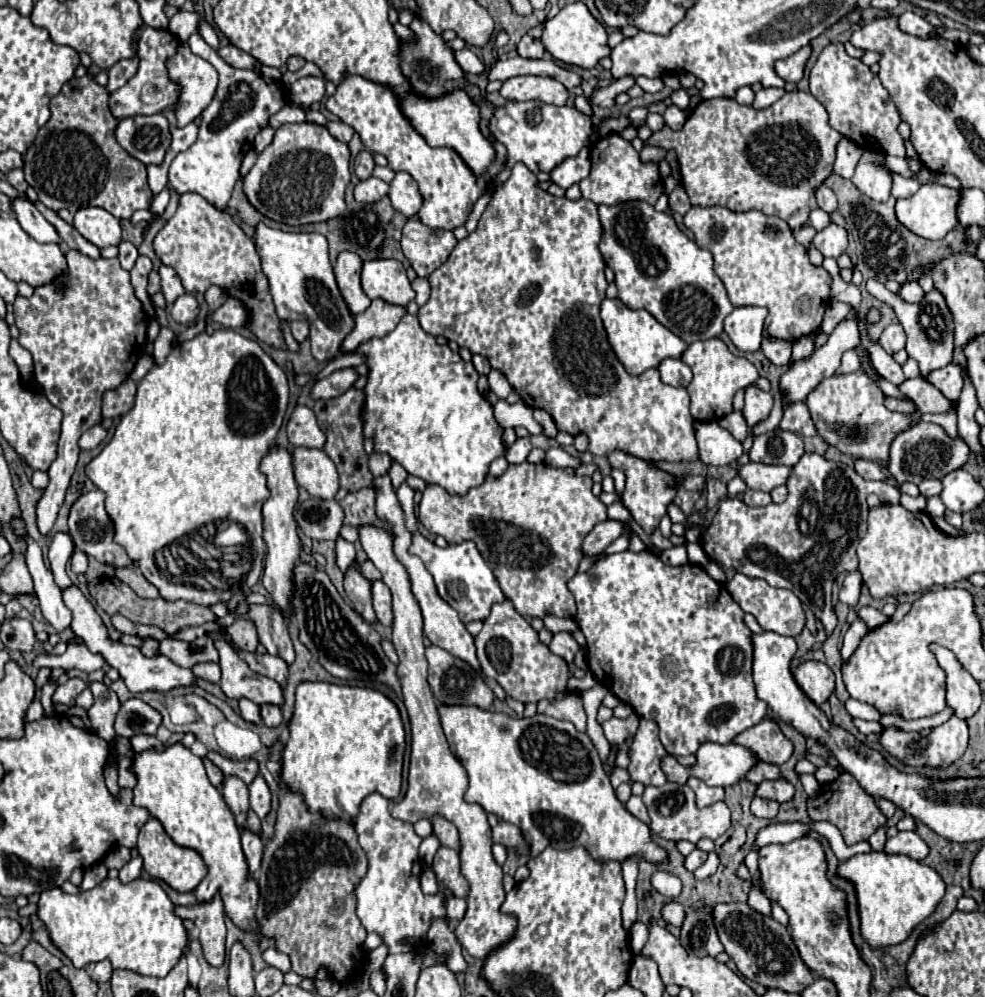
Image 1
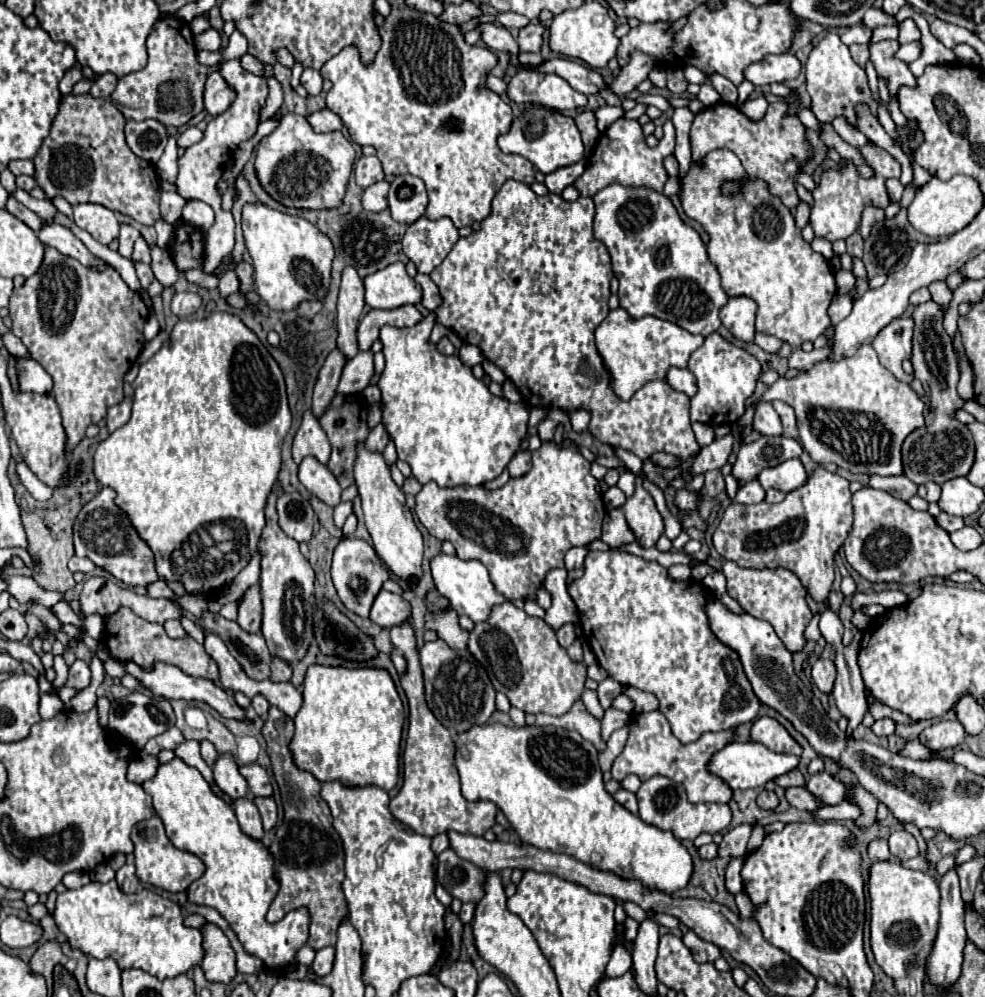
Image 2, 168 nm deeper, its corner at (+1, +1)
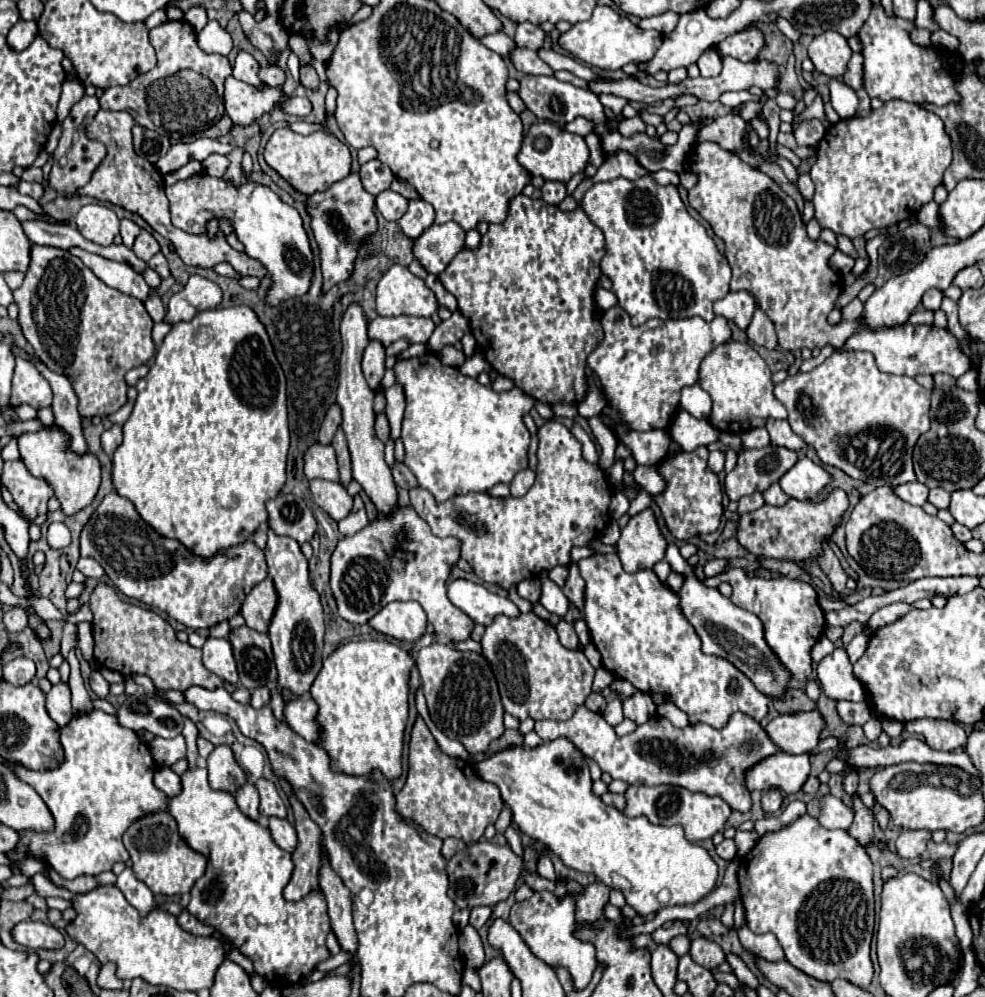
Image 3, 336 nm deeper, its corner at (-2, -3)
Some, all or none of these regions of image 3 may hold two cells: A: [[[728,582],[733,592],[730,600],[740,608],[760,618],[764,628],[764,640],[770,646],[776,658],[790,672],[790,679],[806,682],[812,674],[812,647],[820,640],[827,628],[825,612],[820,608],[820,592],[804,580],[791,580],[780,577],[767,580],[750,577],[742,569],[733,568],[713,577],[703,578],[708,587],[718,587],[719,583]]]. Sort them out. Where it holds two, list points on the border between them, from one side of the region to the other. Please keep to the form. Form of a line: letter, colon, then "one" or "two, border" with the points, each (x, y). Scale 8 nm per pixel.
A: one

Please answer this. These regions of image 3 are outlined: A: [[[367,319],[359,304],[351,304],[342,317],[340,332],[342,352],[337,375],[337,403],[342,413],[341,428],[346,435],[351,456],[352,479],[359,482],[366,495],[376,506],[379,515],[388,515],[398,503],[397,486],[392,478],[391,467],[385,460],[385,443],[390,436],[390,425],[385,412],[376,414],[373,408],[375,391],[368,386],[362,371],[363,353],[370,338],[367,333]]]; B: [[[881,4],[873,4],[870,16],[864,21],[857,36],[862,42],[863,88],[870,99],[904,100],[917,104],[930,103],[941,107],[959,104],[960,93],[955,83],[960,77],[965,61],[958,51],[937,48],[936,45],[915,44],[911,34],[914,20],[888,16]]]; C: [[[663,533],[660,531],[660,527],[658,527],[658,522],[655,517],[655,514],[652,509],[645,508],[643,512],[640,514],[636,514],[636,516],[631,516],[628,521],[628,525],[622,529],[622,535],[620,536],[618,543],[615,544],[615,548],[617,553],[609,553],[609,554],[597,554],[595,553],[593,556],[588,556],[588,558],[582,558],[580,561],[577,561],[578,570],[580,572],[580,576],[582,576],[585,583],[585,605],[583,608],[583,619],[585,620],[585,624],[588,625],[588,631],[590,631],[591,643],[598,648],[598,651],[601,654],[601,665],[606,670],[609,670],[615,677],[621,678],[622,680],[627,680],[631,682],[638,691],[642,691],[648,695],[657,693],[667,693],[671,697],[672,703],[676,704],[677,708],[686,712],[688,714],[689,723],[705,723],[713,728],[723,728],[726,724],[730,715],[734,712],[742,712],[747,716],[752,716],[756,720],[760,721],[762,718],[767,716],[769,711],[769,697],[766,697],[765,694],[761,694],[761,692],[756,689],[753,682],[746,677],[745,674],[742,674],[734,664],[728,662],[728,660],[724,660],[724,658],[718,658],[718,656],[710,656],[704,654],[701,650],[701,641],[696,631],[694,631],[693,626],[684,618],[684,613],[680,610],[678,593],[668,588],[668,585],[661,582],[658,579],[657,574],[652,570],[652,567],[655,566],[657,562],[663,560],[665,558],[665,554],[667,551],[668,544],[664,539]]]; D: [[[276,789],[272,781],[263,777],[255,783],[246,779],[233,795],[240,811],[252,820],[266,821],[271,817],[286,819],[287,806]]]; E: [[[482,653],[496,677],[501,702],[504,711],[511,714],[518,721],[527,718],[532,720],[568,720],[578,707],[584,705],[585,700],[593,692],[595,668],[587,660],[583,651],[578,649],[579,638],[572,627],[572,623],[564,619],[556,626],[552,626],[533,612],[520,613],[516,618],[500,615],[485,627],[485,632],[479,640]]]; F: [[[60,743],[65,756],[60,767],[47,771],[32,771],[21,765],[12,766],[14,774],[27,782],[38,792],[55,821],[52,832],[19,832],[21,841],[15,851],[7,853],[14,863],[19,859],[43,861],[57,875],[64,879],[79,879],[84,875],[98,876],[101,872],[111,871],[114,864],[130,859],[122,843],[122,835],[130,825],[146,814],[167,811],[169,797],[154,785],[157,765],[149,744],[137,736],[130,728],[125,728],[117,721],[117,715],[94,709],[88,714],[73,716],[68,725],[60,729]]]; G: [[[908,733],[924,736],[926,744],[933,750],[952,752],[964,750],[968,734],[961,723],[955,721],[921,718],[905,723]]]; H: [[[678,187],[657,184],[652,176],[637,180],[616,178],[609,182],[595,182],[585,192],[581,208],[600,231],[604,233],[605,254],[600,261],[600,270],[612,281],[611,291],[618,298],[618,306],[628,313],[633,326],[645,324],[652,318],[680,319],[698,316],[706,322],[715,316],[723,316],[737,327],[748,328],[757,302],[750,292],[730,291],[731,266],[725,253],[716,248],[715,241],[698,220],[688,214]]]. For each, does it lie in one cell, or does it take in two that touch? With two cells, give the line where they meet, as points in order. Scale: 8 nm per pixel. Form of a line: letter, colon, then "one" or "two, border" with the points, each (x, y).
A: two, border (376, 414), (374, 418), (374, 433), (384, 443)
B: one
C: two, border (617, 552), (619, 562), (625, 571), (633, 572), (638, 569), (651, 569)
D: two, border (254, 783), (253, 785), (256, 788), (259, 800), (258, 812), (262, 819)
E: two, border (555, 626), (559, 641), (565, 647), (577, 649)
F: one
G: one
H: two, border (729, 290), (712, 305), (712, 311), (715, 315)

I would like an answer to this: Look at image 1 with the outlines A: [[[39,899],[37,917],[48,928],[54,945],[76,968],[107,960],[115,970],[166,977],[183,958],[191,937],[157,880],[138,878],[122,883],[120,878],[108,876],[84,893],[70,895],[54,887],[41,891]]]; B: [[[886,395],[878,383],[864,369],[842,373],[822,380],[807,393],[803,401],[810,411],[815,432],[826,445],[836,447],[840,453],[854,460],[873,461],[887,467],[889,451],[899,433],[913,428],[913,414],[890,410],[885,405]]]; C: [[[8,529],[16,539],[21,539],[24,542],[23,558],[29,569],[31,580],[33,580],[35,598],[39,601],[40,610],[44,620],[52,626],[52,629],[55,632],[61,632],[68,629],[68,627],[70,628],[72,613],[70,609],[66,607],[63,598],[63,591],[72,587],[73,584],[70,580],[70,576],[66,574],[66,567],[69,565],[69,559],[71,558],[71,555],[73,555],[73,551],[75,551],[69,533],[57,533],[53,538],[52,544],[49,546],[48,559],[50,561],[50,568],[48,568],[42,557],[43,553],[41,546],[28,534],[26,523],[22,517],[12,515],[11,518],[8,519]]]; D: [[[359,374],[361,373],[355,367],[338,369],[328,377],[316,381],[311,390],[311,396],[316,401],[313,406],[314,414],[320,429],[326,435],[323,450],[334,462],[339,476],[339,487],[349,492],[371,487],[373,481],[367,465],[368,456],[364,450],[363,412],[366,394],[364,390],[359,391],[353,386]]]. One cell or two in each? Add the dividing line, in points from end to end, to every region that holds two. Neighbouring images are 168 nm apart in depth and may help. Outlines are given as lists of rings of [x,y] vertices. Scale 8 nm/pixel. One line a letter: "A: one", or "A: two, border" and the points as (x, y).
A: one
B: one
C: two, border (50, 567), (55, 584), (62, 592)
D: two, border (353, 386), (338, 396), (325, 399), (317, 398), (315, 400)

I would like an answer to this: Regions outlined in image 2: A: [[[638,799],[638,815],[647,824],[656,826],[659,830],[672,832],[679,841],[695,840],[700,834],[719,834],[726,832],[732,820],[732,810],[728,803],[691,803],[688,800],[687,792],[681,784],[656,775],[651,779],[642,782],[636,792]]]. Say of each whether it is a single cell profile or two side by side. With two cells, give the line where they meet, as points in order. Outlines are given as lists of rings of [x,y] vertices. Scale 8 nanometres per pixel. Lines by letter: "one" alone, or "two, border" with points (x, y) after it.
A: one

